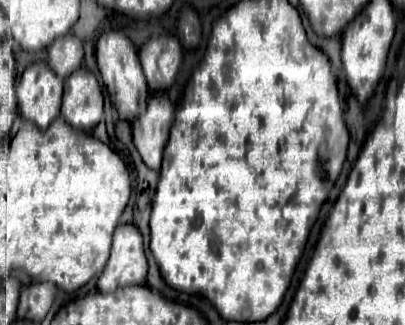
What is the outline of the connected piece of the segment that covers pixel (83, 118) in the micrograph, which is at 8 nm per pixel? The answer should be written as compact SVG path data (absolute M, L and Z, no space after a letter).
M86 68L76 70L64 82L64 100L62 100L62 118L72 124L72 128L90 132L102 118L104 98L94 74Z

